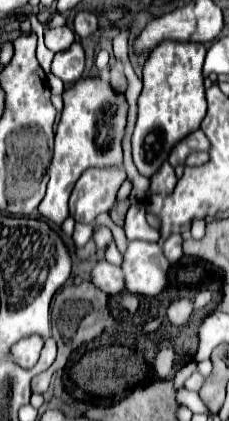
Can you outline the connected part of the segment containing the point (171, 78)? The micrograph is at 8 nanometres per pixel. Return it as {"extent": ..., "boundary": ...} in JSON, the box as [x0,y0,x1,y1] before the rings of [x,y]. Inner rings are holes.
{"extent":[133,41,207,177],"boundary":[[[163,41],[149,53],[143,67],[143,91],[139,97],[139,117],[133,133],[133,161],[141,175],[153,177],[167,161],[169,151],[185,139],[185,135],[199,129],[207,111],[201,75],[206,53],[201,43],[175,41]]]}

